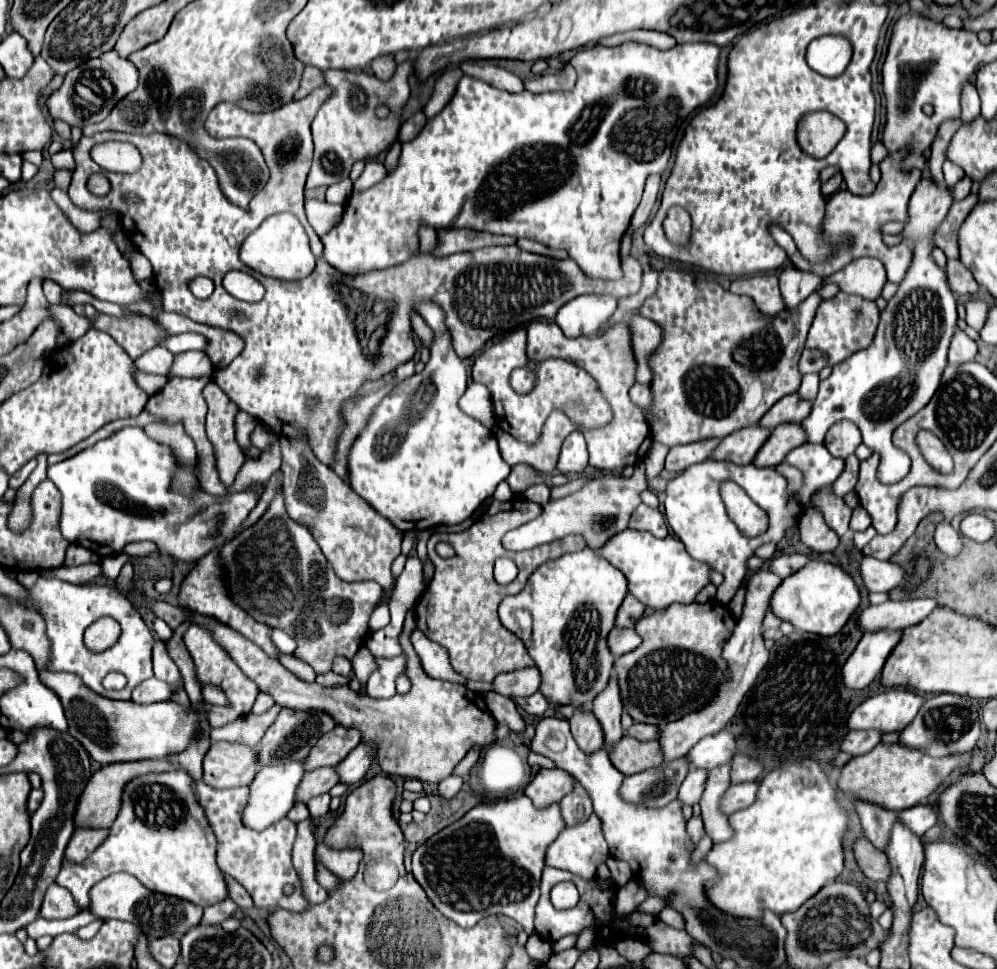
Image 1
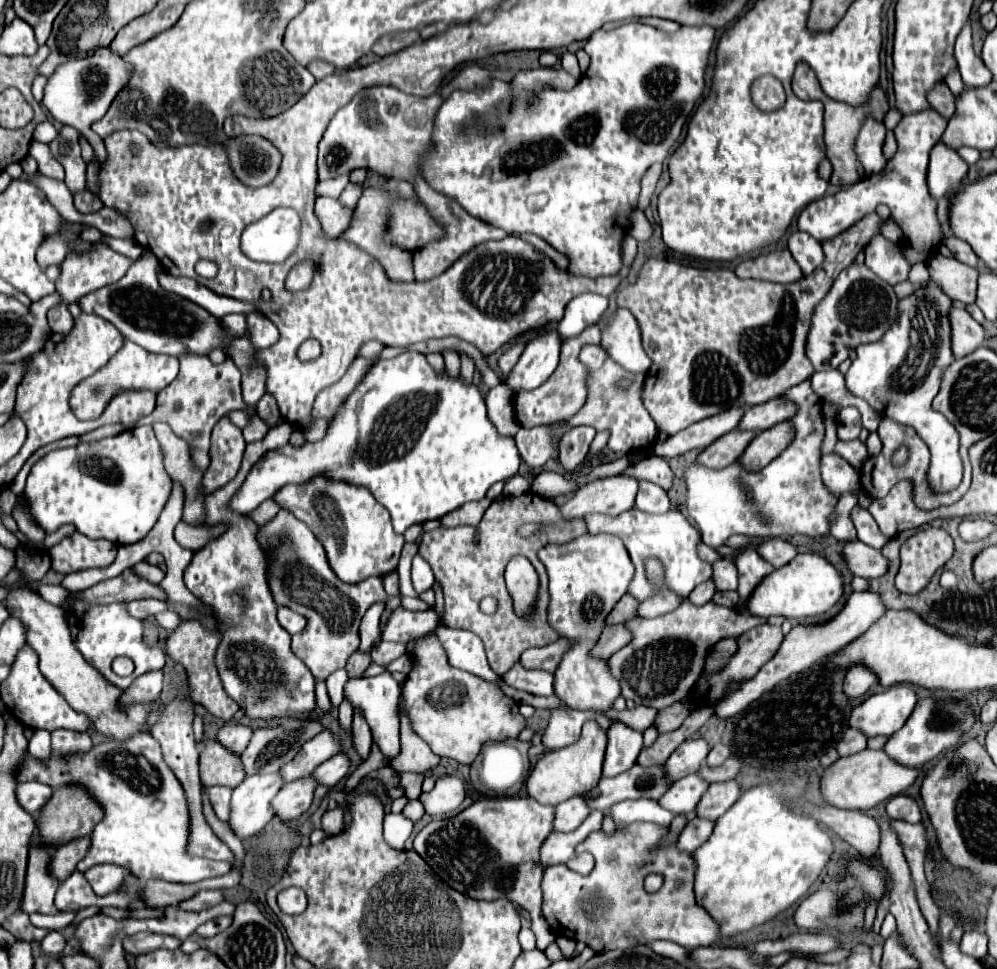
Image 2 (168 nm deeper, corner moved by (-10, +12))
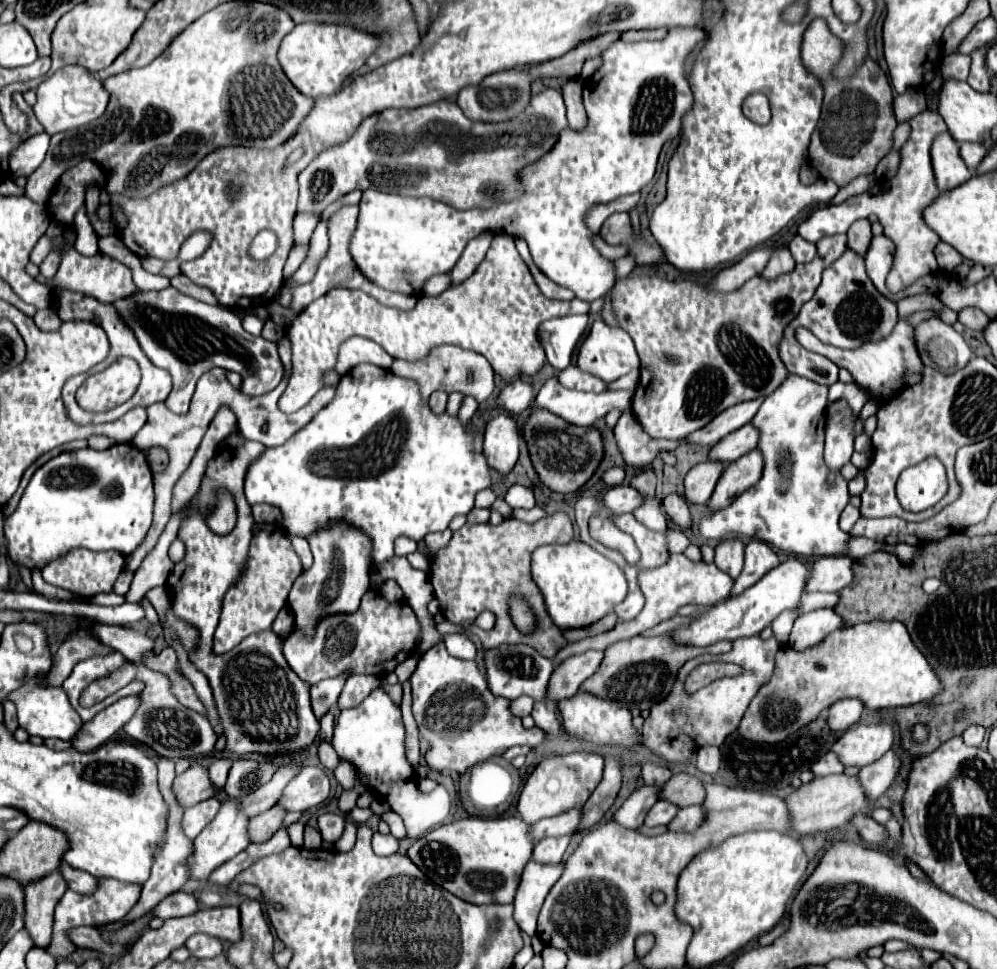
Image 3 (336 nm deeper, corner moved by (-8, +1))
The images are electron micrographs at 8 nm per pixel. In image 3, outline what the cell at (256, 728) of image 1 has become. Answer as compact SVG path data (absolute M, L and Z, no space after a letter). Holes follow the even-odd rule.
M214 759L214 761L212 761L212 765L210 765L210 769L208 769L208 775L210 775L214 787L220 787L220 789L224 787L230 765L232 765L230 759Z

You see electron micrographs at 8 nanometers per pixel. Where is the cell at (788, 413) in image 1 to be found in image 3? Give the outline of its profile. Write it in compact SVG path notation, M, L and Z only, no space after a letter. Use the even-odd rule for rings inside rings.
M748 423L740 427L740 431L734 431L732 435L726 435L724 439L720 439L720 443L716 443L716 447L710 449L708 459L728 465L744 457L752 449L756 449L756 445L758 445L758 431Z

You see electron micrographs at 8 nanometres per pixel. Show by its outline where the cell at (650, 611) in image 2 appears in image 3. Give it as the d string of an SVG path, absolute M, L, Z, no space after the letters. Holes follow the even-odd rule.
M670 555L668 557L668 563L656 567L656 569L650 569L650 571L642 571L640 575L640 585L642 585L642 591L644 591L644 597L646 597L646 605L642 609L642 613L638 617L634 617L632 621L624 621L624 623L616 623L614 629L606 631L606 633L600 633L600 635L594 635L594 637L586 637L578 643L568 643L560 653L556 653L554 657L554 665L562 663L568 655L578 655L578 653L584 653L588 649L598 649L598 651L604 651L608 645L616 643L616 641L622 641L622 639L630 639L654 625L658 625L660 621L666 621L670 617L676 615L678 607L682 605L688 605L688 603L694 603L694 605L716 605L720 601L724 601L730 591L732 591L732 585L734 585L734 579L720 571L714 563L696 563L696 561L690 561L686 559L684 555Z

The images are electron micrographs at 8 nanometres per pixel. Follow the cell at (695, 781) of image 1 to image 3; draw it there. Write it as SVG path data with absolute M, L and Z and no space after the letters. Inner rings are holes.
M658 801L646 815L644 825L646 827L658 827L658 825L668 825L670 819L674 819L674 815L678 813L678 807L666 801Z

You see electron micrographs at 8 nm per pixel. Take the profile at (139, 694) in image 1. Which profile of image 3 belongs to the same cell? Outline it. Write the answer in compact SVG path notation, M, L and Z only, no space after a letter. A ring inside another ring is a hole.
M136 695L118 699L116 703L106 707L106 711L100 711L92 721L80 727L80 735L76 735L76 739L70 741L72 747L76 751L92 751L104 745L136 713L138 705L140 705L140 697Z

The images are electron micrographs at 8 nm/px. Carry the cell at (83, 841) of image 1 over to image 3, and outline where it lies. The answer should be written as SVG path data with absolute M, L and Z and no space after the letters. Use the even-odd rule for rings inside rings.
M60 871L50 873L48 877L30 883L24 887L24 929L32 935L36 947L46 947L52 939L52 917L54 907L68 889Z

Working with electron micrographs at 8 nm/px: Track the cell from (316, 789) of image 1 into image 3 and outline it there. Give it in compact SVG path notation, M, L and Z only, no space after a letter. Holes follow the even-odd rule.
M272 807L248 821L248 835L252 843L264 843L268 841L280 827L286 811L280 807Z

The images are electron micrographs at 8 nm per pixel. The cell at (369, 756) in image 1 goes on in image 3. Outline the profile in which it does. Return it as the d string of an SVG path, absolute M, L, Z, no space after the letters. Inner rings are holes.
M304 767L284 789L278 807L284 811L306 811L322 803L330 793L330 781L320 767Z

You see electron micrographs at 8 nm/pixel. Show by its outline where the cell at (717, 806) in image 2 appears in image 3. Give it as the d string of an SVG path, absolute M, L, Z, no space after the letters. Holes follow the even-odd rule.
M700 805L682 807L676 817L668 823L670 831L692 831L698 827L698 823L704 821L704 809Z

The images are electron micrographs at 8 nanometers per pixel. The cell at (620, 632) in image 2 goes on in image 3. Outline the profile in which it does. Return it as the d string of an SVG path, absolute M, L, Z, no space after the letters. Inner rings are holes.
M586 651L564 659L564 663L554 667L552 679L548 681L548 695L544 699L558 701L568 699L568 695L576 695L582 681L598 669L602 657L604 655L600 651Z

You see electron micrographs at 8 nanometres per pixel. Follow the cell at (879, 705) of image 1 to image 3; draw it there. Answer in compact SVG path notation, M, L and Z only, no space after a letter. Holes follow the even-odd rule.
M888 721L850 727L832 747L844 767L866 767L892 747L892 725Z

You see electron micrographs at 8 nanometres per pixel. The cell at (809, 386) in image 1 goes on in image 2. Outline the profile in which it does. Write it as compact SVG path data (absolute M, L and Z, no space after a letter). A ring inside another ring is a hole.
M828 370L828 372L814 372L810 376L812 390L820 396L824 402L838 402L840 406L858 406L858 398L846 394L844 376L840 370Z

